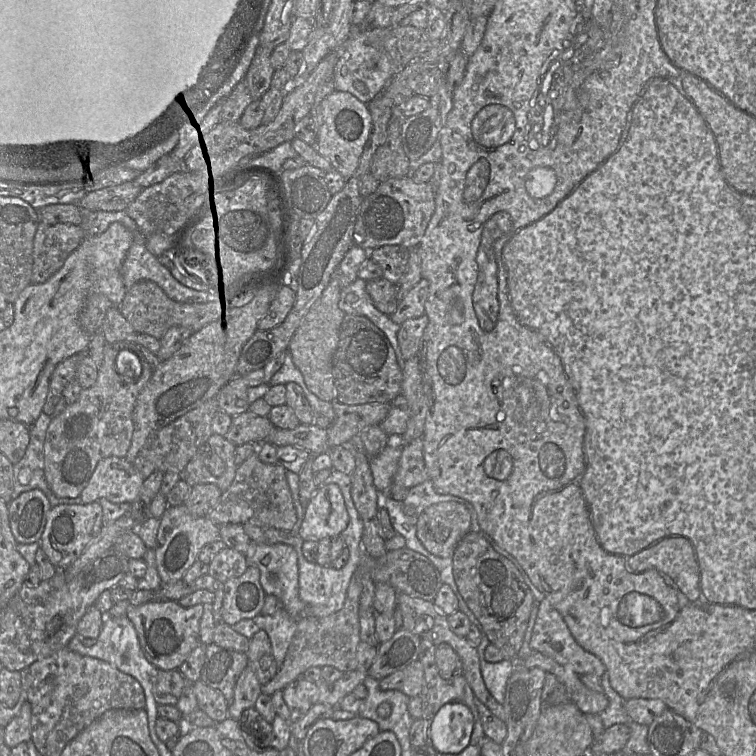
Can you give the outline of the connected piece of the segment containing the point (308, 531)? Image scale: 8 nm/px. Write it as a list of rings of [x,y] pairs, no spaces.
[[[323,484],[309,500],[299,529],[303,540],[319,541],[340,535],[349,523],[349,515],[340,488]]]

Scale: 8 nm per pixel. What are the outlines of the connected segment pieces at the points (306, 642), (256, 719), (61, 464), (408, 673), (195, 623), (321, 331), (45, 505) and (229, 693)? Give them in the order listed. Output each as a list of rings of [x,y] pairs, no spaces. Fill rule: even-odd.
[[[359,566],[350,580],[341,610],[326,617],[304,617],[297,621],[297,630],[288,647],[285,659],[274,678],[262,685],[262,694],[271,696],[277,691],[282,691],[311,667],[331,666],[344,673],[357,669],[357,647],[361,641],[359,625],[361,593],[362,570]]]
[[[255,707],[243,711],[239,724],[245,741],[251,749],[263,752],[272,748],[272,724],[267,722]]]
[[[105,344],[95,384],[87,389],[82,388],[74,403],[66,405],[59,415],[51,416],[43,447],[44,475],[51,491],[60,498],[79,497],[101,459],[125,457],[129,450],[134,430],[133,412],[136,400],[154,369],[142,362],[141,371],[139,361],[130,357],[136,369],[133,375],[127,376],[129,367],[133,371],[134,368],[127,365],[116,367],[115,361],[125,354],[121,352],[122,349],[135,355],[136,353],[132,348],[123,346]]]
[[[419,661],[379,681],[381,690],[398,690],[409,698],[419,696],[424,686],[424,669]]]
[[[153,600],[143,605],[131,605],[126,612],[126,617],[133,623],[141,648],[146,659],[159,670],[176,670],[188,658],[190,653],[201,643],[200,620],[205,610],[205,605],[198,604],[192,607],[183,607],[174,600]]]
[[[336,270],[328,286],[302,319],[288,346],[292,360],[300,370],[308,389],[327,402],[337,400],[332,358],[339,341],[340,326],[346,314],[339,308],[340,292],[341,286]]]
[[[40,489],[22,492],[8,503],[10,528],[17,543],[40,542],[52,507]]]
[[[212,643],[206,646],[200,680],[209,687],[219,690],[230,706],[234,701],[236,683],[247,666],[248,658],[245,653]]]

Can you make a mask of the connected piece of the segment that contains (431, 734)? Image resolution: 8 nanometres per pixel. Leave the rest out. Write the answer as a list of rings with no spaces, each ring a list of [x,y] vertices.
[[[447,703],[429,723],[427,746],[444,753],[459,753],[469,744],[473,727],[473,715],[466,705]]]

